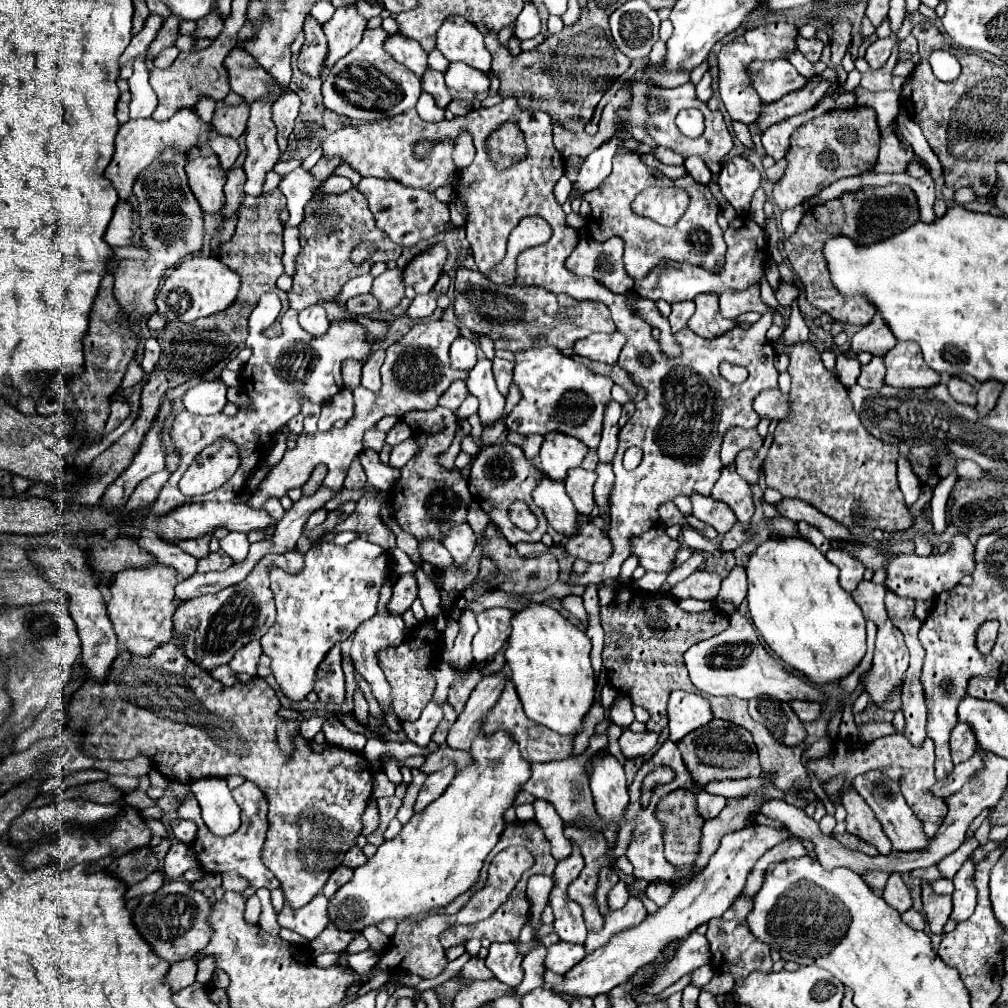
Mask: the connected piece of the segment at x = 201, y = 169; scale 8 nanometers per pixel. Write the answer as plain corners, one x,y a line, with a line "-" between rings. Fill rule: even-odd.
216,155
192,157
186,165
186,173
190,189
196,195
202,211
210,215
222,215
222,209
226,205
226,197
222,191
226,183
226,173
220,169

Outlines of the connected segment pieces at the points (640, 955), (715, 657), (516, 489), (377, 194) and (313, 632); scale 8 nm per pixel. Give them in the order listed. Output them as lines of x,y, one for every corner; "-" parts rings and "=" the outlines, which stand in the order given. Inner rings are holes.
764,825
744,827
732,835
726,835
720,841
720,847
716,849
716,853
708,859
706,867
700,873
692,875
684,885
676,887
666,905
658,907
656,913
648,913
640,925
612,935
612,939
606,945
598,947
594,953
584,957
572,971
568,971
564,981
554,987
554,993
558,995
572,993
576,997
596,997
596,995
608,993
618,985
628,983
642,967
650,965
652,959
662,955
662,951
670,943
686,939
692,931
696,931
696,927
724,913
744,889
744,879
748,871
752,871
754,863
768,849
782,843
784,839
788,839
786,831
776,831
=
734,613
730,617
730,627
712,639
696,643
686,655
686,669
690,673
690,681
694,687
708,695
732,695
738,699
754,699
754,697
774,697
780,701
794,701
794,699
812,699
822,701
822,695
818,693
818,687
804,681
796,673
790,673
784,669
784,663
776,657
772,657
764,645
758,641
758,631
754,625
742,617
740,613
=
502,441
502,443
494,443
494,445
488,445
484,449
480,449
480,453
472,459
472,467
470,467
470,477
468,477
468,485
470,485
470,493
474,497
474,501
488,513
488,517
500,527
500,531
504,533
504,537
516,545
516,543
538,543
542,539
542,535
548,531
548,521
542,513
540,507
534,505
534,499
532,499
532,491
534,487
544,479
544,471
538,467
538,463
526,459
524,451
514,445
514,443
508,443
508,441
-
516,499
522,499
526,501
532,511
538,515
538,527
536,531
532,533
526,533
522,529
518,529
506,515
508,511
508,505
514,503
=
364,177
358,185
358,191
368,199
368,207
374,213
376,227
380,227
394,243
402,247
412,247
422,239
430,239
450,225
450,209
448,203
438,201
432,191
412,189
394,179
376,179
=
356,539
348,545
334,545
334,543
318,543
312,545
306,553
306,565
296,573
290,575
278,567
270,571
270,589
274,593
276,601
276,621
270,627
270,631
262,637
262,651
272,659
272,675
276,683
280,685
280,691
284,697
288,697
292,703
300,703
306,699
306,695
314,687
314,677
320,661
326,657
326,653
346,641
366,619
370,619
376,613
380,587
388,579
388,555
380,545
374,545
366,539

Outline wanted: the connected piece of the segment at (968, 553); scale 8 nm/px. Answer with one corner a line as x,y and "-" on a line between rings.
956,535
950,541
950,548
944,555
928,555
928,557
918,557
918,555
896,555
888,559
888,579
886,579
886,589
896,591
896,595
906,597
906,599
934,599
940,595
940,591
952,589
964,575
972,573
972,555
974,555
974,545
968,541
964,535

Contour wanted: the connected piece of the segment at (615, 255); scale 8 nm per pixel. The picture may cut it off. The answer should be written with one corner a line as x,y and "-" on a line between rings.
580,239
570,253
566,267
576,275
602,279
604,287
608,287
612,293
624,295
634,289
634,281
624,271
622,251
624,243
620,243
620,239
608,239
608,243

